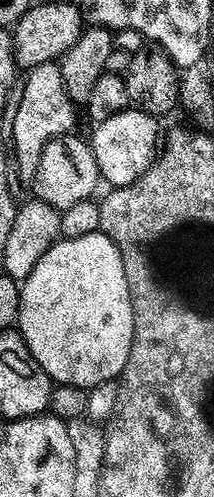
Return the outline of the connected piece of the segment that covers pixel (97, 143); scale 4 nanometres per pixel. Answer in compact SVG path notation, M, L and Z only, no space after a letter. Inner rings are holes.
M129 107L94 126L95 134L89 137L89 144L97 159L99 176L106 184L108 181L108 186L134 185L155 160L161 145L161 133L159 137L159 125L155 121L158 120L144 109Z

